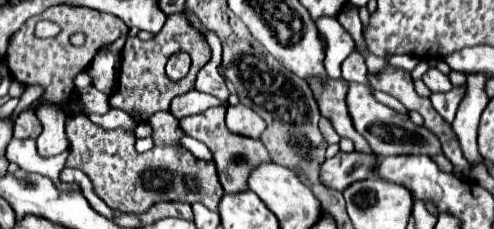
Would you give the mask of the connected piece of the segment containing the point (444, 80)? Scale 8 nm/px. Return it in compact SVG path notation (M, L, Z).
M429 68L423 74L423 82L427 84L427 88L431 92L449 92L453 88L451 82L449 82L449 78L445 74L441 74L437 68Z

